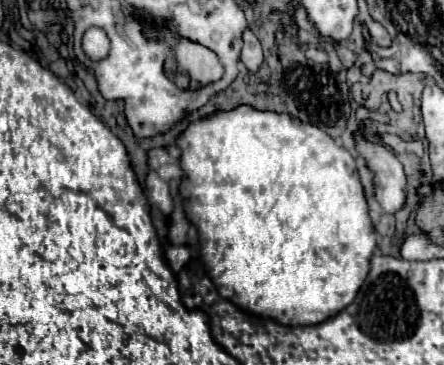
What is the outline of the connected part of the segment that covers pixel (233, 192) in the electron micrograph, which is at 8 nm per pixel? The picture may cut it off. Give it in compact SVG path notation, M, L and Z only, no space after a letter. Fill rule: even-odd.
M237 105L231 111L215 111L195 123L189 123L189 127L177 135L177 147L181 149L179 165L183 169L183 179L179 183L179 193L183 197L185 215L199 233L199 245L201 245L201 257L207 269L207 275L215 283L219 295L233 305L251 311L255 315L267 317L277 321L279 325L317 325L321 321L327 321L329 317L335 317L353 297L357 295L359 287L363 285L367 273L369 273L369 261L375 251L375 237L377 231L373 227L373 221L369 217L369 207L365 199L365 191L359 179L359 171L355 165L355 159L347 149L337 145L321 127L311 125L289 117L287 113L275 113L275 111L259 111L251 105Z

